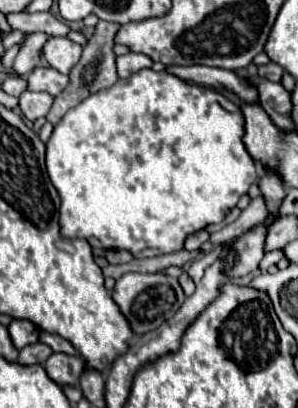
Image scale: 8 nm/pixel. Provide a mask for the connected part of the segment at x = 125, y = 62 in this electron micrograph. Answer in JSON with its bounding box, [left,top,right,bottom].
[116,53,152,79]

